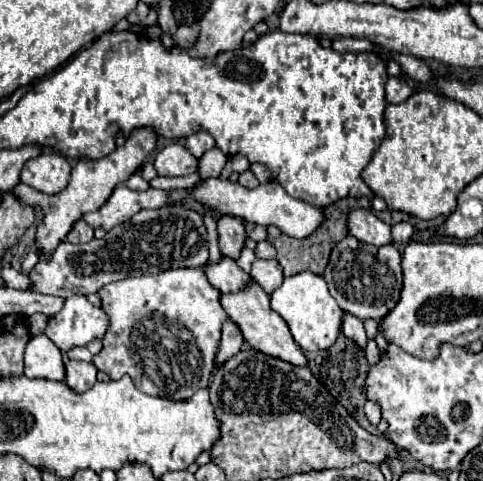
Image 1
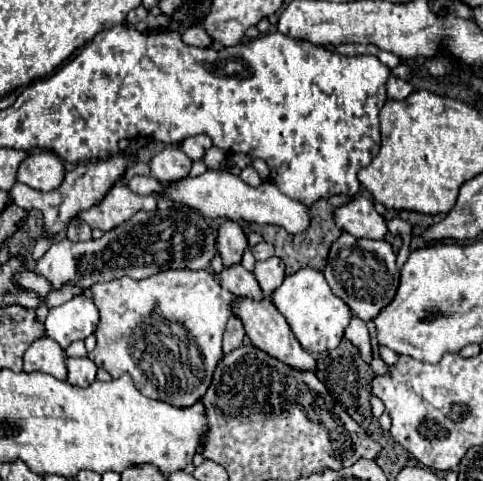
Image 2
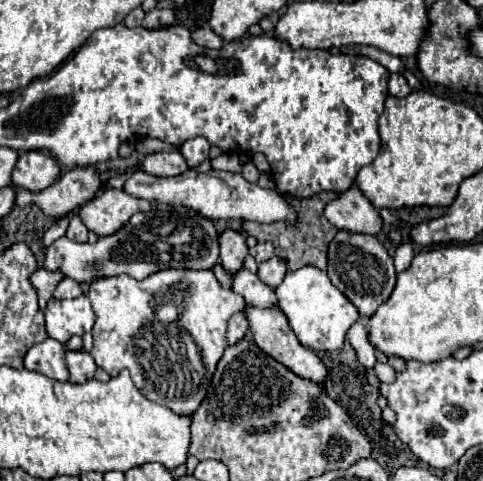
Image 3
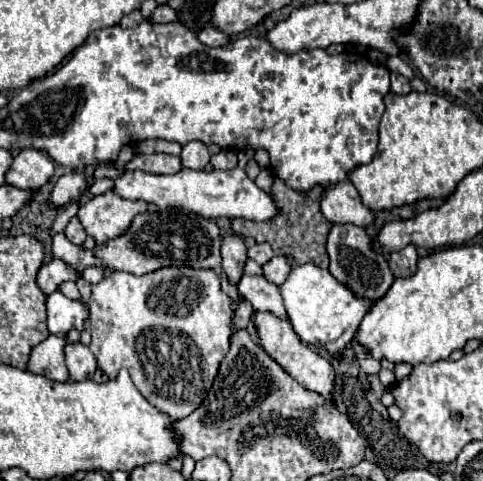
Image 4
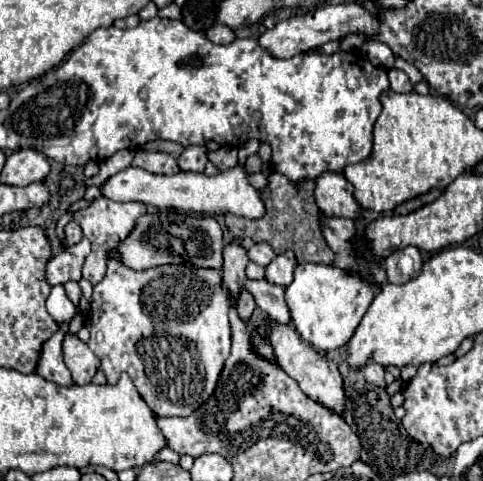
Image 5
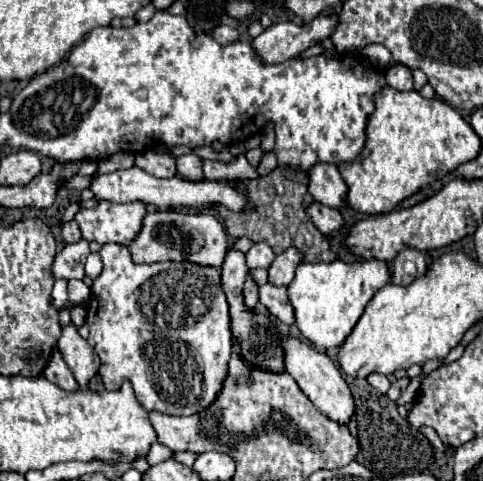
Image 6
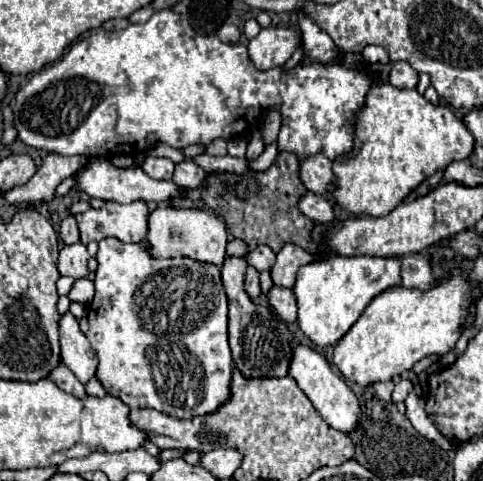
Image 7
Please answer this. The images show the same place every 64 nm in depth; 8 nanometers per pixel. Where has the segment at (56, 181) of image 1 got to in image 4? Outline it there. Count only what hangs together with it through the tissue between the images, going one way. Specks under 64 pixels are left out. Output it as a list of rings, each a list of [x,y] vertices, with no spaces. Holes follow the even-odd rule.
[[[20,150],[6,172],[6,184],[22,190],[40,190],[54,174],[52,160],[40,150]]]

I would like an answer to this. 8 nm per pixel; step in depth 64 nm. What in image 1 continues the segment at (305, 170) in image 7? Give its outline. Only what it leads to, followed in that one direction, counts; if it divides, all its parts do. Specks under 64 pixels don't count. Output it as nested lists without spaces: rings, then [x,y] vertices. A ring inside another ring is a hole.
[[[356,208],[348,212],[348,232],[358,238],[360,242],[384,246],[392,242],[390,224],[382,222],[372,210],[368,208]]]

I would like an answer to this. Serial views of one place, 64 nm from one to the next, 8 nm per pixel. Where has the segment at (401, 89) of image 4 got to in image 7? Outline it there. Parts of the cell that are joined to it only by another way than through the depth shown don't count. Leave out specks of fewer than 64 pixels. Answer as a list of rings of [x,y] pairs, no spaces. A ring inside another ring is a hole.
[[[394,62],[388,82],[390,80],[392,80],[392,86],[396,88],[416,88],[418,72],[408,62]]]

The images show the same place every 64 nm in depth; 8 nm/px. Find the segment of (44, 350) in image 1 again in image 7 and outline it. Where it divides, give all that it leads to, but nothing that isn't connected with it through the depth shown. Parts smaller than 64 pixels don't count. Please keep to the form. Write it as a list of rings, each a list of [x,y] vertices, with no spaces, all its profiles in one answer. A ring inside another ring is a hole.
[[[60,364],[58,368],[52,370],[50,380],[52,380],[60,390],[64,390],[64,392],[76,396],[76,398],[84,398],[84,396],[88,396],[86,390],[84,390],[84,386],[76,380],[76,376],[74,376],[64,364]]]

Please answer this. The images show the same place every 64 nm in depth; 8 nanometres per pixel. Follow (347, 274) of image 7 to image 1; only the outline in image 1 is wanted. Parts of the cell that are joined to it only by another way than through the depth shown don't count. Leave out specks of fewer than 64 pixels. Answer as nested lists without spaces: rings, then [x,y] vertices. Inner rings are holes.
[[[298,272],[296,276],[284,278],[282,286],[272,292],[272,308],[286,320],[296,344],[304,352],[320,352],[330,348],[342,330],[344,310],[330,296],[324,278],[314,272]]]

